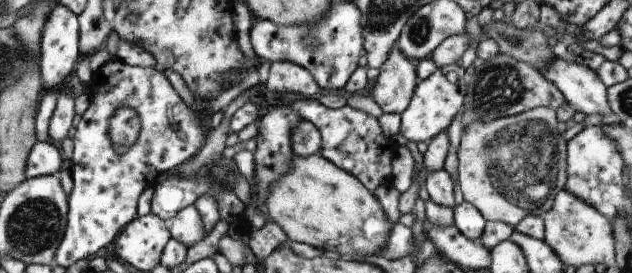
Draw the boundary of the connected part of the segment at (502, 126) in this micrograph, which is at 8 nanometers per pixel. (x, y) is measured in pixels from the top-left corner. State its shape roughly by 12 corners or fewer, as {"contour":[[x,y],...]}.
{"contour":[[556,110],[464,126],[458,182],[484,220],[543,217],[567,183]]}

